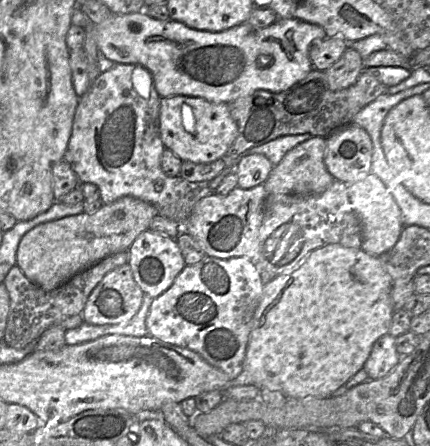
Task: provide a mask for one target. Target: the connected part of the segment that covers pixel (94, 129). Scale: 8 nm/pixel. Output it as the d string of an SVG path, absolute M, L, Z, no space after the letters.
M115 64L110 70L100 73L80 97L64 160L80 183L98 186L103 205L123 196L135 197L153 204L159 215L183 228L197 201L211 191L208 184L190 184L180 175L169 177L162 170L161 156L165 146L159 128L161 97L153 81L149 99L136 92L132 82L136 66Z

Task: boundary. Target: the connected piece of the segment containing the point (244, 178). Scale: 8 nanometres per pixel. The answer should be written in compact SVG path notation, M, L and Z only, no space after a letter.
M251 154L242 157L234 171L238 176L238 187L251 189L264 185L274 165L263 154Z

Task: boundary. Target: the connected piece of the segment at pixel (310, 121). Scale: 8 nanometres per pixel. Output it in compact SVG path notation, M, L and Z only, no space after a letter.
M365 69L357 84L347 91L333 90L326 73L311 71L305 79L286 91L273 93L258 90L246 97L227 103L238 134L226 154L226 163L240 159L249 149L264 145L279 137L309 134L316 138L341 139L359 129L359 114L382 96L391 96L390 89L369 75Z

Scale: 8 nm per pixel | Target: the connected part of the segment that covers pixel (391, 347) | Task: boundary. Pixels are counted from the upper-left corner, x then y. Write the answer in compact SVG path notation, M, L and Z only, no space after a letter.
M387 333L373 344L363 366L368 379L378 379L387 375L401 360L402 356L397 352L395 338Z

